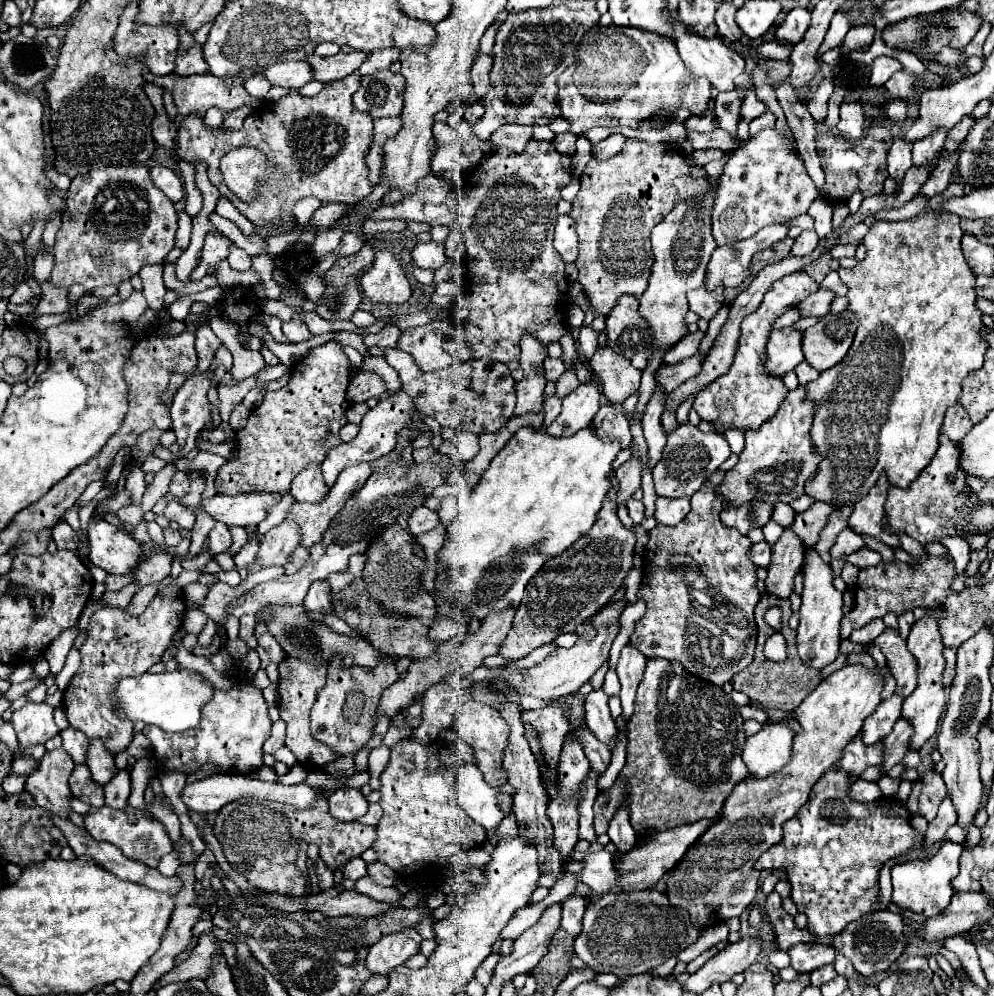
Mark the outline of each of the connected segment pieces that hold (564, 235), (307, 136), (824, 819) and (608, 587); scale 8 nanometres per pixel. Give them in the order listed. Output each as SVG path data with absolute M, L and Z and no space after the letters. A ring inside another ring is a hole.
M558 216L554 232L554 248L566 262L574 262L578 256L578 236L574 220L570 216Z
M354 72L340 82L326 84L326 88L312 98L304 98L298 90L290 90L284 98L276 102L262 102L254 112L244 120L240 130L208 128L202 116L190 115L188 120L180 122L178 128L178 148L176 156L186 162L204 162L208 166L210 182L224 194L240 214L244 214L252 224L266 230L282 230L288 232L294 228L294 204L306 196L318 198L322 204L344 202L354 204L366 198L372 192L372 184L368 180L366 154L374 140L372 132L372 116L368 112L358 112L352 104L352 94L360 86L361 75ZM240 146L254 146L262 152L268 152L276 164L284 164L292 176L288 180L278 180L280 190L274 192L268 200L256 200L252 204L244 204L236 198L234 192L226 190L222 184L222 174L218 170L218 162L224 154Z
M858 734L856 740L852 740L852 744L844 748L844 756L832 768L828 768L828 772L814 784L808 802L796 812L792 820L784 824L782 840L768 848L754 864L754 868L760 872L776 868L782 868L786 872L786 878L792 886L790 896L796 908L806 914L808 928L812 928L816 936L838 934L846 928L846 924L858 920L862 914L874 912L878 896L878 870L884 866L886 860L920 844L920 840L924 838L918 830L910 826L910 812L900 800L880 798L864 804L850 798L850 786L860 778L862 770L866 770L872 764L882 764L882 760L884 742L880 740L872 746L866 746L862 742L862 736Z
M612 474L612 492L604 498L604 508L600 508L594 526L590 528L588 534L582 536L582 540L578 540L576 544L572 544L568 550L564 550L560 556L548 560L540 572L528 582L526 590L524 590L524 600L520 602L516 614L514 614L514 622L512 628L500 648L500 656L508 658L508 660L516 660L516 658L524 658L528 656L534 648L544 646L548 642L552 642L558 634L566 634L566 632L574 632L578 630L580 624L584 624L584 620L588 620L590 616L594 616L606 602L610 602L610 598L616 594L616 590L622 586L624 582L624 568L632 568L634 566L634 544L636 544L636 536L630 532L620 522L617 516L617 504L614 500L616 496L616 478Z

